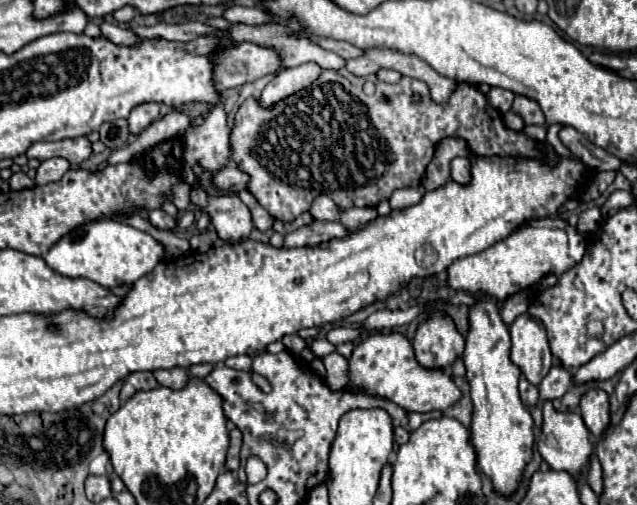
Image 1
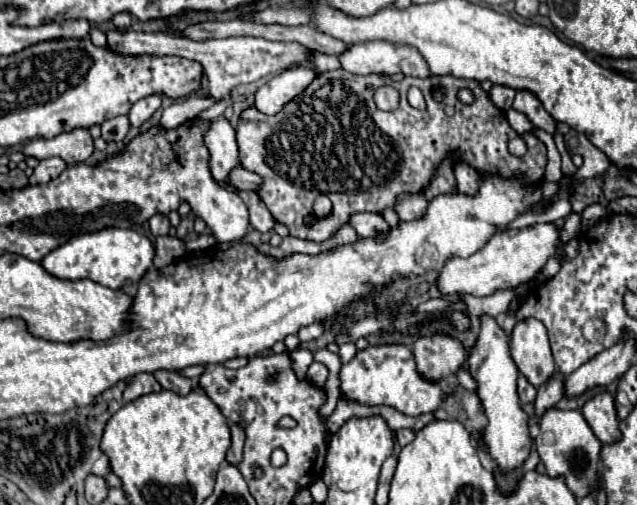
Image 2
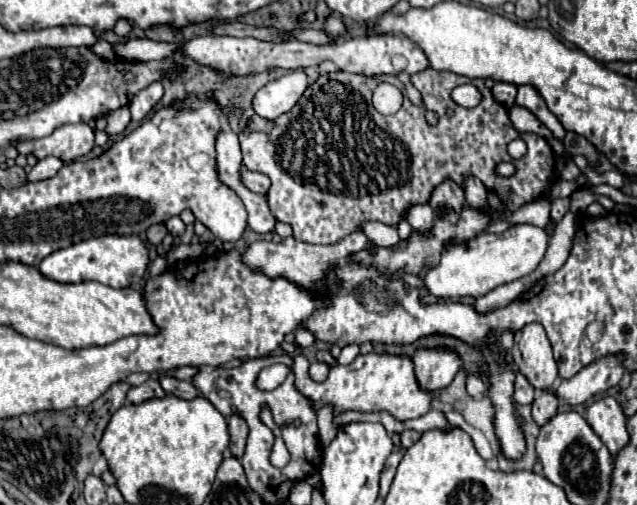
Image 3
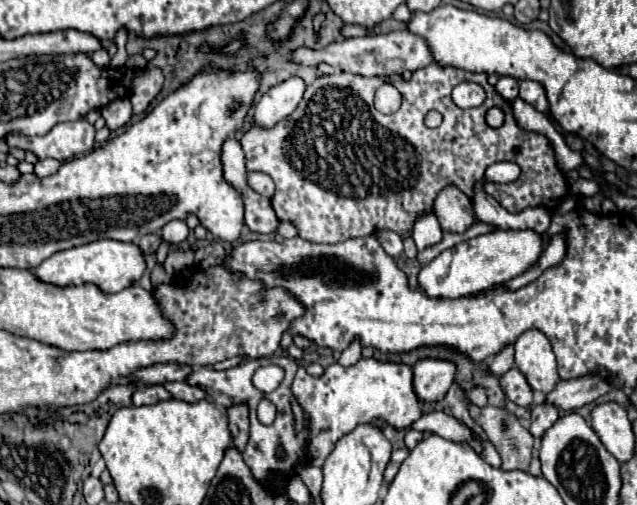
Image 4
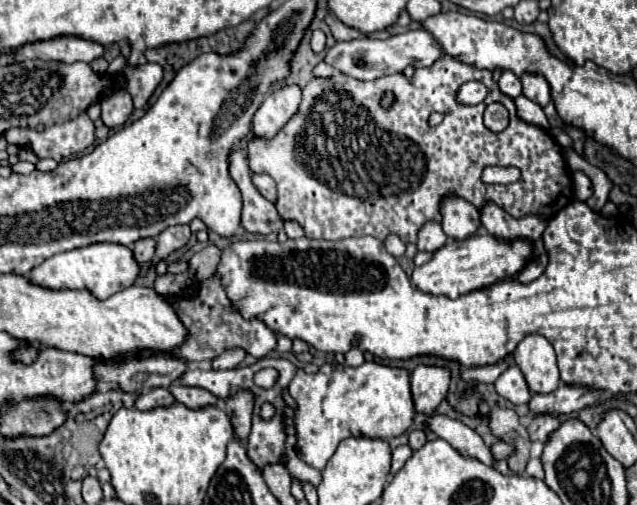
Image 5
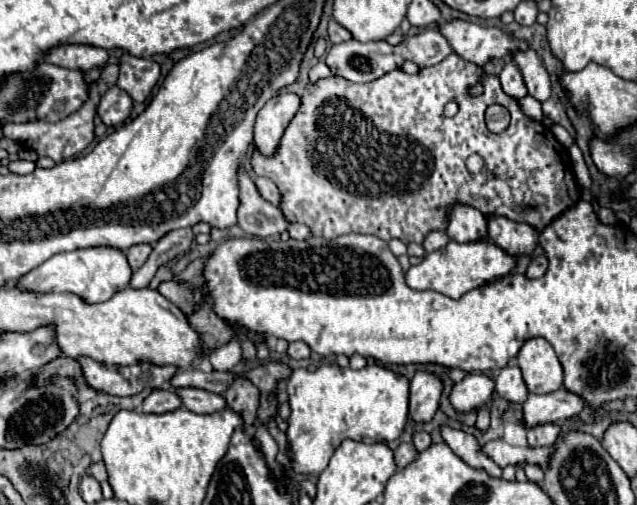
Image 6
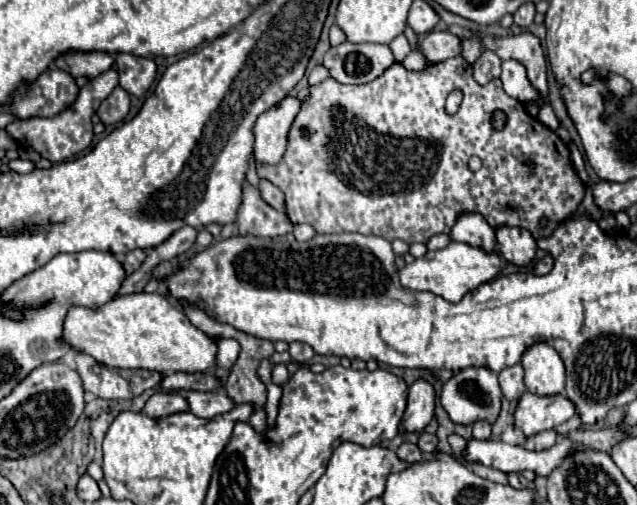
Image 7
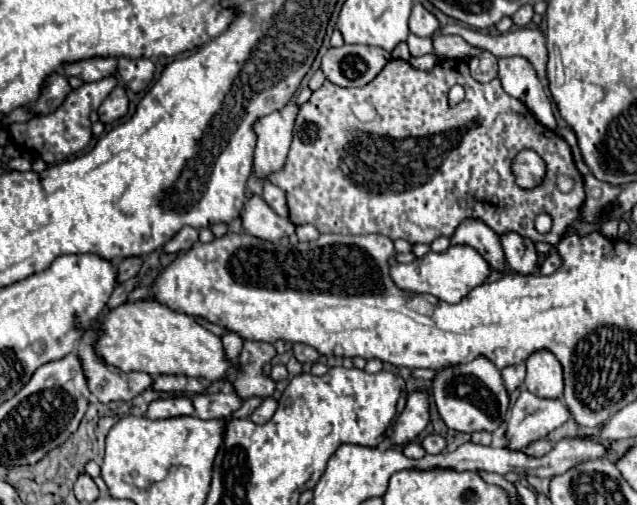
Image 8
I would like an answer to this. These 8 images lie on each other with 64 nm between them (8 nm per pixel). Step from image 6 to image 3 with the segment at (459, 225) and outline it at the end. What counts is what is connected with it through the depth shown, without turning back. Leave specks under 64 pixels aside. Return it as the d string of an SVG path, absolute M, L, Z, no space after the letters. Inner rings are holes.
M444 180L444 184L438 184L432 190L432 196L430 196L428 204L436 212L438 212L438 206L442 206L442 204L446 204L446 206L450 206L458 212L466 204L466 200L464 200L464 192L462 192L460 184L456 184L454 180Z

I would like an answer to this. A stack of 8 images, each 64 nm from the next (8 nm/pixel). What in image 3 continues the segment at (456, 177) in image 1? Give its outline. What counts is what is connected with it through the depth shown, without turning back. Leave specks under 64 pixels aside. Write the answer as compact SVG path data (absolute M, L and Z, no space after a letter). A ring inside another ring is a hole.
M468 176L468 180L464 180L462 184L466 202L474 208L484 208L486 206L486 188L480 180L476 180L476 176Z

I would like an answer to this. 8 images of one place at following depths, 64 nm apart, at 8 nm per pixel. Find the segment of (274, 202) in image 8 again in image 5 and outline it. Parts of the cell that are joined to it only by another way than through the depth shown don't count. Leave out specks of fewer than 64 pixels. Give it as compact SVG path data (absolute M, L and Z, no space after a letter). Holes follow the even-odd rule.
M252 174L252 184L256 186L256 190L268 198L270 202L276 200L276 182L270 178L270 176L264 176L264 174Z

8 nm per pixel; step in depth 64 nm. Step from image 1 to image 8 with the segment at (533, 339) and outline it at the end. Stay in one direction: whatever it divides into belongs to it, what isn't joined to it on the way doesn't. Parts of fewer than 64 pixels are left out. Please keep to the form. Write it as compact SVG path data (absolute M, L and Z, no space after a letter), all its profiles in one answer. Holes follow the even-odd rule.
M536 350L526 358L526 380L528 392L540 398L560 398L564 380L562 366L550 350Z

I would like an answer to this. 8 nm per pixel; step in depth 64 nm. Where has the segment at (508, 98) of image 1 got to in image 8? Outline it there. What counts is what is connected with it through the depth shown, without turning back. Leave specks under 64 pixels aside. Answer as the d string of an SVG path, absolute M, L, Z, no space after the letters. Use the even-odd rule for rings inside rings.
M510 56L510 58L500 58L498 66L500 66L498 78L502 82L502 88L510 96L524 102L540 124L544 124L550 130L556 130L556 118L552 114L550 100L544 92L544 84L540 82L530 62L520 56Z

